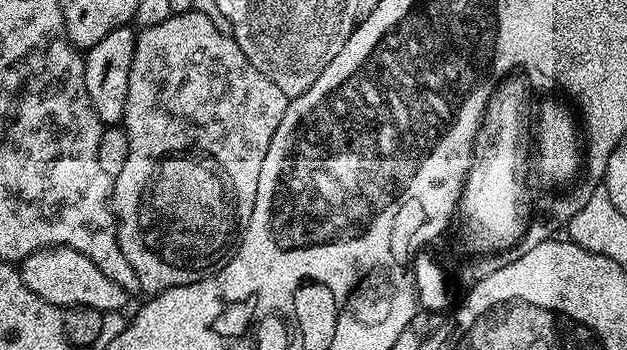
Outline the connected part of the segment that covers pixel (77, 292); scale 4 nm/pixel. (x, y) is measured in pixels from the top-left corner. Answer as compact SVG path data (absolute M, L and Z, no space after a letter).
M44 247L20 260L18 270L26 289L38 293L42 301L50 301L61 309L86 305L90 309L111 313L122 310L130 299L129 292L124 291L122 285L110 281L110 277L106 277L106 273L102 273L90 257L78 253L78 249Z

